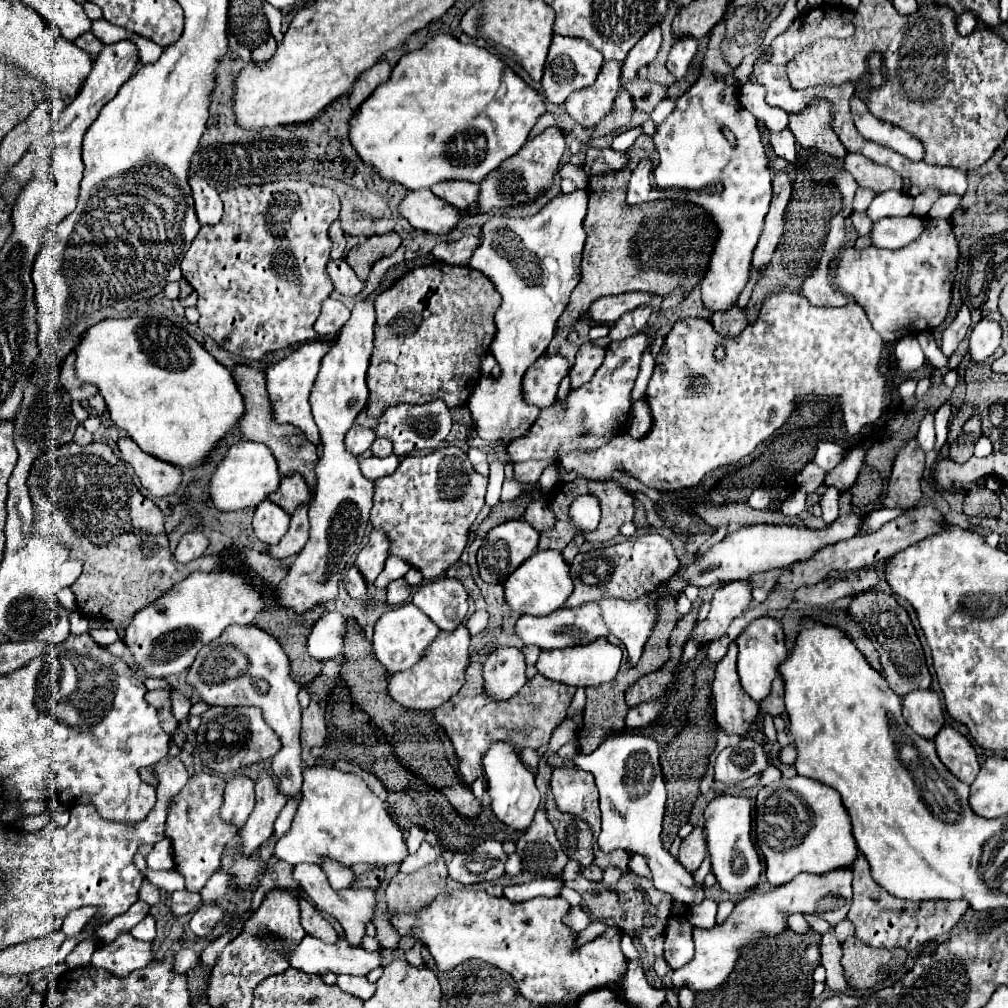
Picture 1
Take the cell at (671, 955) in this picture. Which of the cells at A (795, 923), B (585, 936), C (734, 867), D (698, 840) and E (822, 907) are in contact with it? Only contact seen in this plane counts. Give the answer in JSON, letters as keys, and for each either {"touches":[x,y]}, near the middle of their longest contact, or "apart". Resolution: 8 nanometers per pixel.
{"A":"apart","B":"apart","C":"apart","D":"apart","E":{"touches":[693,954]}}

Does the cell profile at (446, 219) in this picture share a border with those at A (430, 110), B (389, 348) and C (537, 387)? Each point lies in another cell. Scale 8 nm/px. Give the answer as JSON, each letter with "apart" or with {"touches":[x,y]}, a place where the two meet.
{"A":{"touches":[419,189]},"B":"apart","C":"apart"}

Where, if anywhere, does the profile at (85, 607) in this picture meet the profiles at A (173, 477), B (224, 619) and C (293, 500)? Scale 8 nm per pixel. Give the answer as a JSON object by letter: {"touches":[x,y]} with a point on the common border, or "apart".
{"A":{"touches":[128,466]},"B":{"touches":[155,599]},"C":"apart"}

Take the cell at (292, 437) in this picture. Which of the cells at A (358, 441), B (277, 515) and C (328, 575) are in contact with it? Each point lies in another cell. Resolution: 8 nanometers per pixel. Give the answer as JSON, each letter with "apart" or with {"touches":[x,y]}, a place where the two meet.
{"A":"apart","B":"apart","C":{"touches":[315,474]}}

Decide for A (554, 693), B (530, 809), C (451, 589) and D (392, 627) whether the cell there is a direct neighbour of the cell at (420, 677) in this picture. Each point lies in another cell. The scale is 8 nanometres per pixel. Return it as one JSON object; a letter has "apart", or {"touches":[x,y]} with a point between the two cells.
{"A":{"touches":[459,690]},"B":"apart","C":{"touches":[451,630]},"D":{"touches":[419,658]}}

